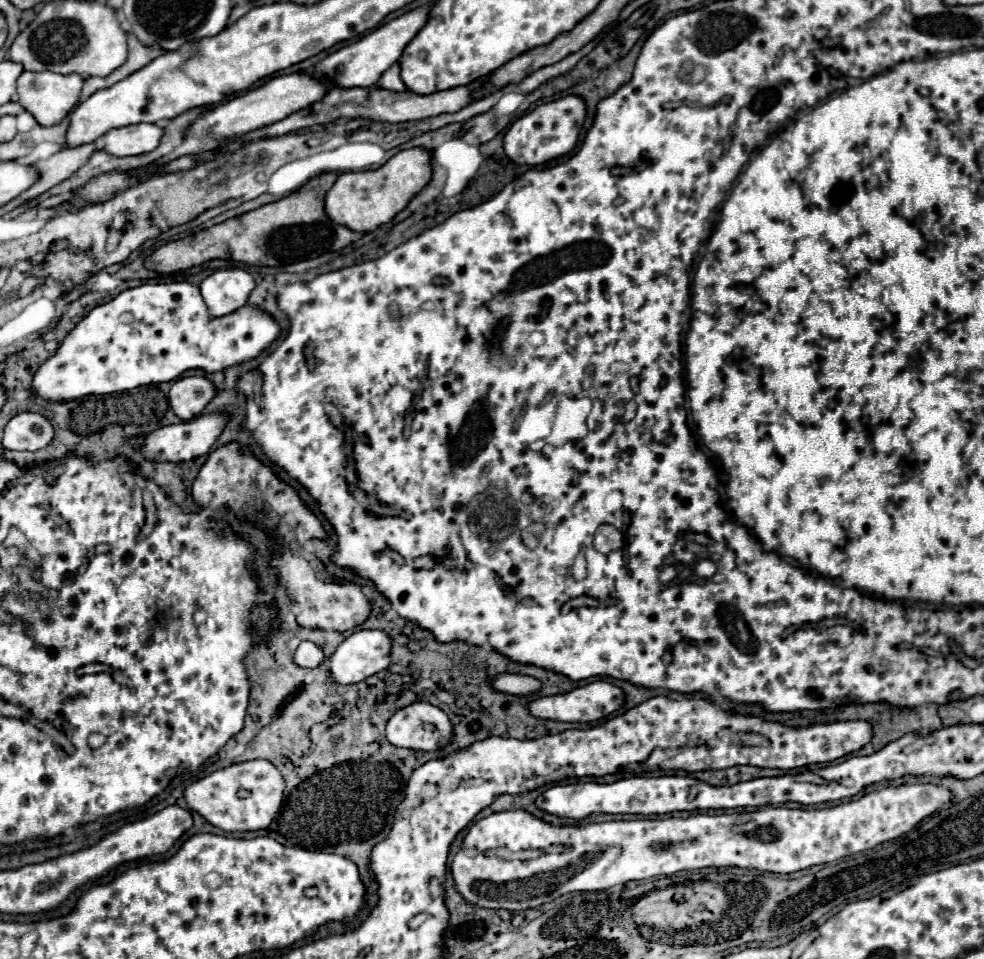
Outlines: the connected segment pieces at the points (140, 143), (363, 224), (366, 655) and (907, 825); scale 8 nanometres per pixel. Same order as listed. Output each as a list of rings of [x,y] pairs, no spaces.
[[[132,124],[124,128],[110,130],[102,136],[102,150],[112,156],[136,156],[150,152],[158,146],[162,138],[162,128],[156,124]]]
[[[410,148],[410,150],[400,150],[398,154],[394,154],[384,166],[376,168],[376,170],[366,170],[366,172],[342,172],[338,176],[338,180],[334,182],[334,186],[330,188],[330,192],[326,192],[326,214],[330,216],[330,220],[334,220],[336,224],[342,224],[354,232],[372,232],[376,230],[380,224],[390,222],[400,210],[404,210],[404,206],[410,202],[412,196],[416,196],[432,178],[432,170],[430,170],[430,152],[422,150],[422,148]]]
[[[358,630],[332,654],[330,670],[338,684],[356,684],[390,666],[392,640],[384,630]]]
[[[900,784],[864,794],[858,800],[842,802],[832,808],[786,808],[766,806],[752,812],[734,814],[692,814],[686,818],[646,818],[646,820],[610,820],[592,824],[550,824],[526,810],[508,810],[478,820],[464,836],[462,848],[452,860],[452,876],[458,892],[482,908],[528,910],[538,908],[566,892],[606,890],[628,880],[670,876],[680,870],[706,866],[756,868],[776,874],[792,874],[816,864],[840,860],[844,856],[870,850],[882,842],[910,832],[920,820],[940,810],[952,800],[952,792],[936,784]]]

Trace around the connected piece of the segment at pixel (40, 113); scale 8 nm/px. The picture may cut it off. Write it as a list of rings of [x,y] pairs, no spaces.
[[[22,72],[18,78],[18,102],[36,118],[42,126],[54,126],[78,104],[84,78],[78,74],[56,72]]]

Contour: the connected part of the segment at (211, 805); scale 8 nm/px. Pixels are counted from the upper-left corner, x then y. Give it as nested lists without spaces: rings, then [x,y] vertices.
[[[250,760],[212,772],[210,776],[190,784],[184,794],[192,810],[198,808],[198,812],[212,822],[212,826],[224,832],[262,830],[272,824],[282,806],[284,778],[268,760]]]

